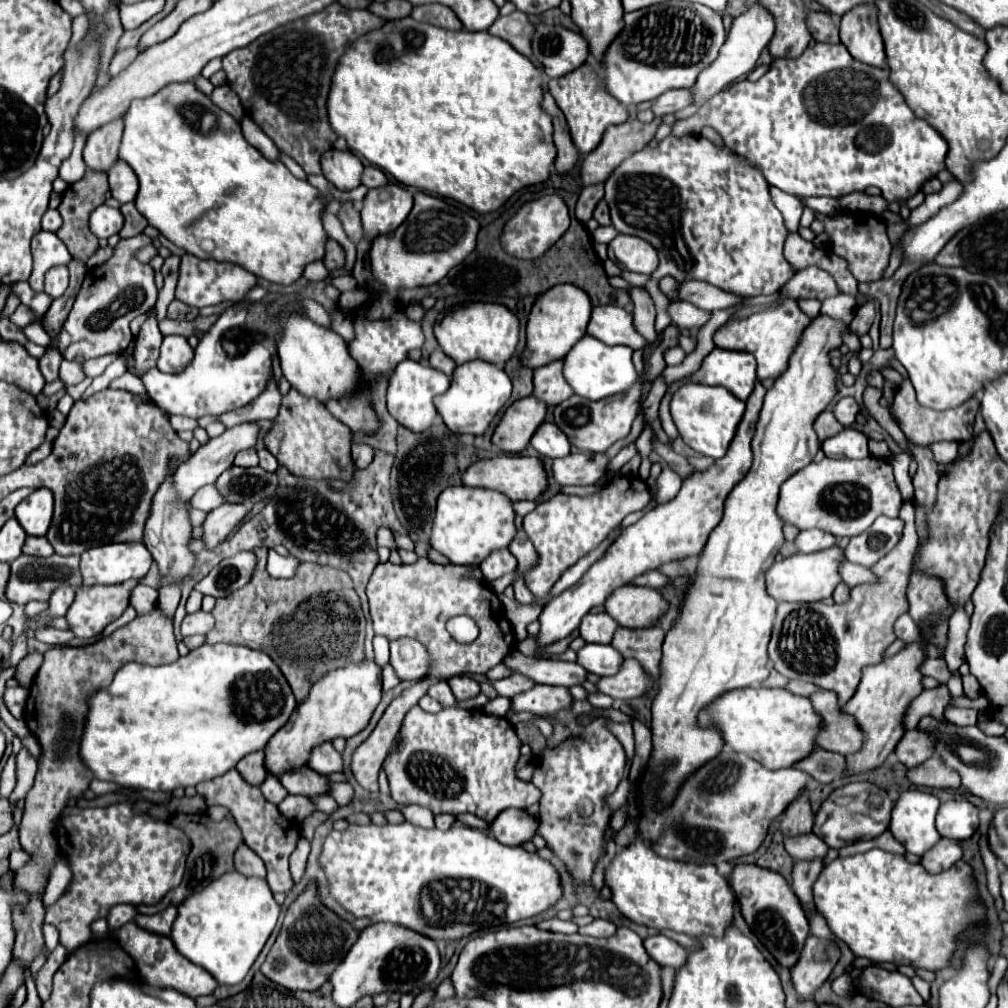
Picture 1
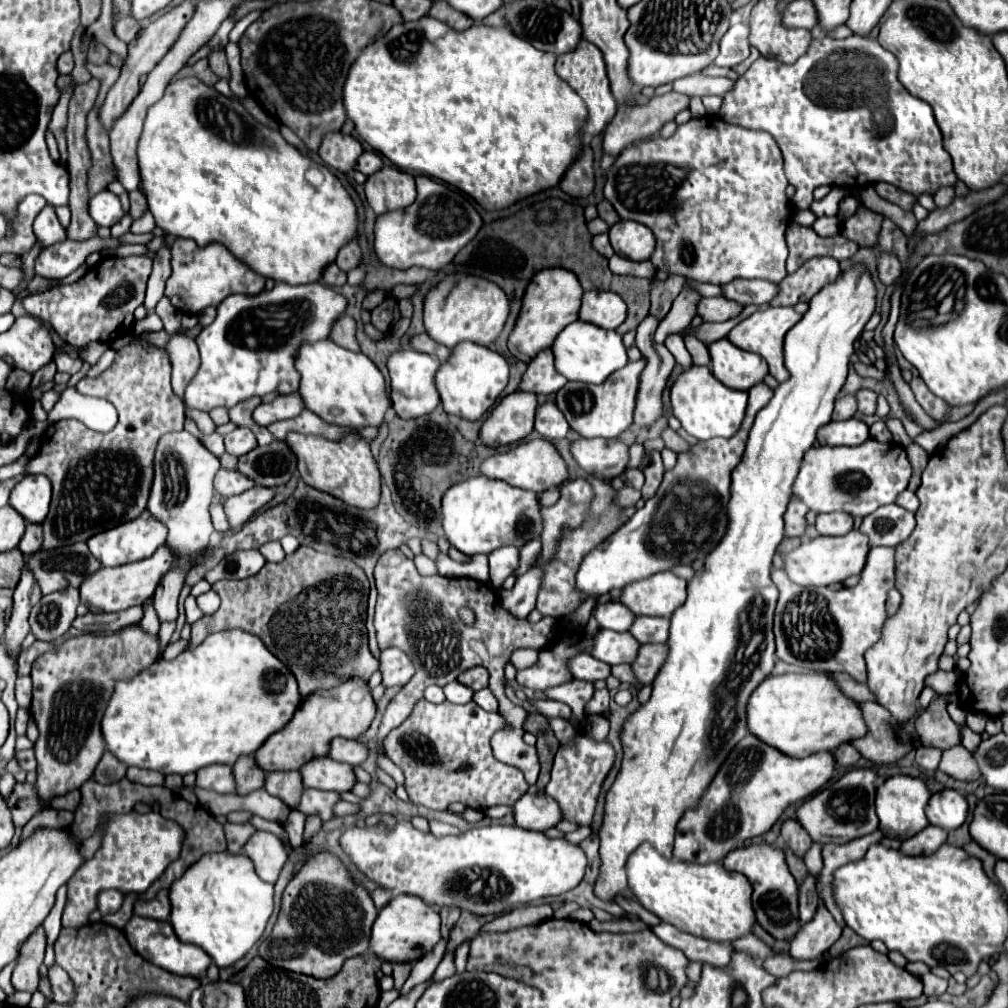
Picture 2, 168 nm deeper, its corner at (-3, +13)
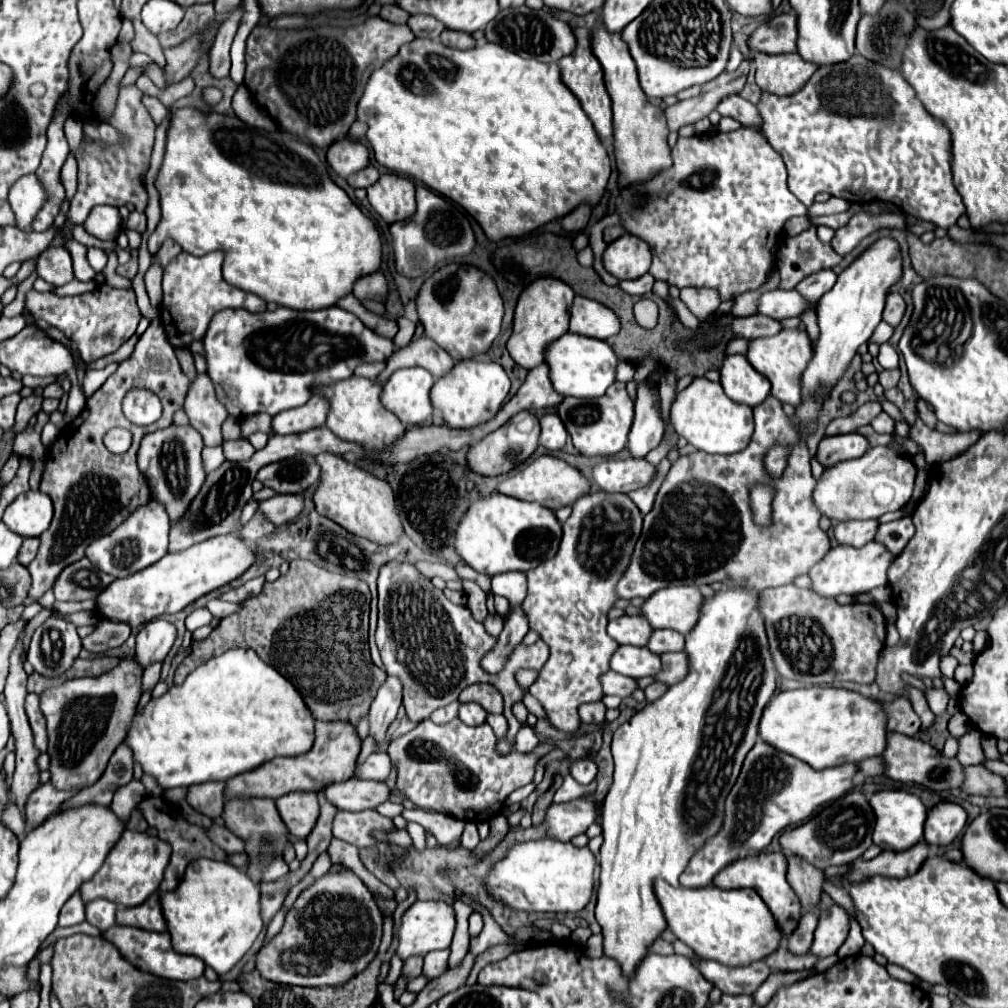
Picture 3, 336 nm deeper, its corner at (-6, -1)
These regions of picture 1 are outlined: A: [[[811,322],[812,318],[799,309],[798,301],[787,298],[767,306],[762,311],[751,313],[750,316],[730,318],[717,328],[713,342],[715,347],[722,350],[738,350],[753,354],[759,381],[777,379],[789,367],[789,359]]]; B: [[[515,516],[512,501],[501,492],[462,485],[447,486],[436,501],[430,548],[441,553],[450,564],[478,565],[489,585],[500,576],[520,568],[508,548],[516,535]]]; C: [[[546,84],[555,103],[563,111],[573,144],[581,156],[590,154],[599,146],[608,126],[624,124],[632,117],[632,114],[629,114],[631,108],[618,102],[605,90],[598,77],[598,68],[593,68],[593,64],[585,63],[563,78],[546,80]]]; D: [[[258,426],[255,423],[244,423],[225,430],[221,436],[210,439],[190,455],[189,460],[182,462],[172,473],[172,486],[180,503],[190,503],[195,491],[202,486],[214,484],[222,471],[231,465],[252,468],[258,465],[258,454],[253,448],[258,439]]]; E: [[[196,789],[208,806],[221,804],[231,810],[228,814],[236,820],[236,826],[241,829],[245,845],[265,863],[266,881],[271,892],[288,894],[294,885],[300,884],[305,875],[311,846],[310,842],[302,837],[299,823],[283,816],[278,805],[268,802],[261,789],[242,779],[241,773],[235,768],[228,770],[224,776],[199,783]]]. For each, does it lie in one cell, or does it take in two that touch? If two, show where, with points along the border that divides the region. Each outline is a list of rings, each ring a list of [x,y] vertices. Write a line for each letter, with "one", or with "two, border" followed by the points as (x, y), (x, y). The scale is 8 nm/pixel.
A: one
B: two, border (507, 547), (493, 549), (478, 565)
C: one
D: two, border (252, 447), (242, 449), (233, 458), (234, 464)
E: two, border (301, 837), (296, 842), (294, 850), (287, 860), (289, 873), (294, 884)

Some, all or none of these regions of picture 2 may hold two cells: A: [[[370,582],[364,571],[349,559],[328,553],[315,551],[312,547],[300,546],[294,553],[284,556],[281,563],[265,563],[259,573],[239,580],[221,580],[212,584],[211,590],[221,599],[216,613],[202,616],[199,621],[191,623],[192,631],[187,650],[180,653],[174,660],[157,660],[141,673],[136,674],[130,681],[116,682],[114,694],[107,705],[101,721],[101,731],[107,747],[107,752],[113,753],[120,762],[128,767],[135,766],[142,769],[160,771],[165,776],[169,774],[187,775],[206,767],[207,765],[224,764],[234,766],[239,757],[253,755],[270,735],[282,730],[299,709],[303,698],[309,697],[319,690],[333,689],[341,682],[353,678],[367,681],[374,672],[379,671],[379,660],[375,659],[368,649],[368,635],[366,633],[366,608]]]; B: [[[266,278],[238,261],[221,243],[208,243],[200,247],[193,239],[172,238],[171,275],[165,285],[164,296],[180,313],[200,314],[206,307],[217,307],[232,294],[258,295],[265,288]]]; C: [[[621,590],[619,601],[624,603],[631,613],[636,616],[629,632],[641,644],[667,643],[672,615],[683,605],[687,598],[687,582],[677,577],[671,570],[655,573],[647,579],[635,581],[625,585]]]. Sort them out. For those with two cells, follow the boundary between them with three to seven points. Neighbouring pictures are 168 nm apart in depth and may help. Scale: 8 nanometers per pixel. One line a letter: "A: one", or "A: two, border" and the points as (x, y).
A: two, border (187, 649), (219, 630), (241, 629), (252, 632), (294, 675), (299, 694), (303, 697)
B: one
C: two, border (637, 616), (666, 616), (669, 618)

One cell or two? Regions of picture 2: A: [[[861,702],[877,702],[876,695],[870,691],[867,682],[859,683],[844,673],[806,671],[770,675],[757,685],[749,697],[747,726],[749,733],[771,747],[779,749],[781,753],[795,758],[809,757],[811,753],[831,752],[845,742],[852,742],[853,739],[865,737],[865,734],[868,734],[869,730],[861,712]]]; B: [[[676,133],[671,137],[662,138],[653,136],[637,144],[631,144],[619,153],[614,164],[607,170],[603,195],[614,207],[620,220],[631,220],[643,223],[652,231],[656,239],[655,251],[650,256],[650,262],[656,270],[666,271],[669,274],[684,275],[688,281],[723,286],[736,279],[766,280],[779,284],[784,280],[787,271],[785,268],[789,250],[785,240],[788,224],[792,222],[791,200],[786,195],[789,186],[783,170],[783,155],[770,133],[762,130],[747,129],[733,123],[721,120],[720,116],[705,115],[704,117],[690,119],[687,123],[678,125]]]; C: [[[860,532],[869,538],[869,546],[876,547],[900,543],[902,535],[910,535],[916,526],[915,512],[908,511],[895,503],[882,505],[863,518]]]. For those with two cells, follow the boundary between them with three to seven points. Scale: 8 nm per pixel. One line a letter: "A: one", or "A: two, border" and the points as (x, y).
A: two, border (826, 673), (847, 696), (854, 698), (859, 703)
B: one
C: one

